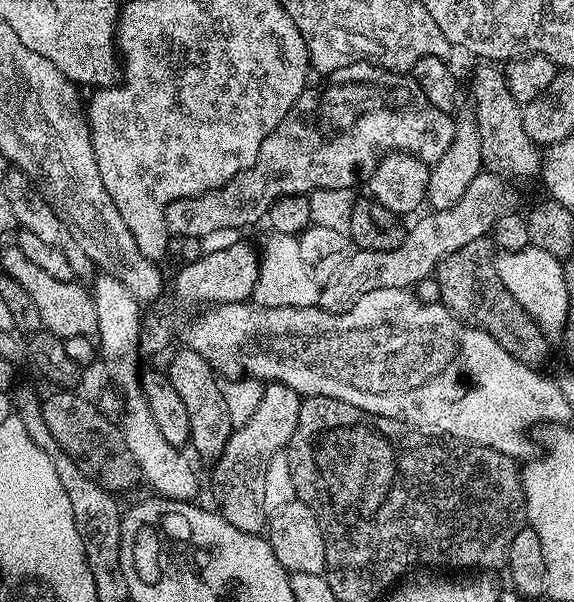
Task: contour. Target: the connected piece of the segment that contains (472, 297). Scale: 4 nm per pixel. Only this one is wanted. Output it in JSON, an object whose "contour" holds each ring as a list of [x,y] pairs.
{"contour":[[[479,240],[470,242],[467,246],[462,246],[462,250],[454,250],[454,254],[450,254],[438,265],[434,278],[440,287],[439,303],[463,324],[490,334],[490,338],[494,338],[494,342],[498,342],[502,350],[506,350],[527,368],[539,369],[540,363],[548,356],[549,341],[526,314],[526,310],[518,306],[506,286],[502,286],[493,257],[484,253],[484,246]]]}

